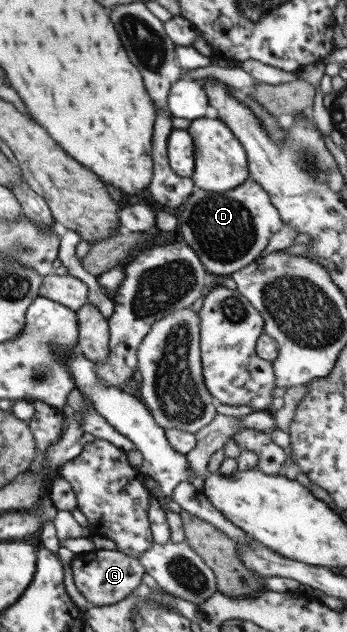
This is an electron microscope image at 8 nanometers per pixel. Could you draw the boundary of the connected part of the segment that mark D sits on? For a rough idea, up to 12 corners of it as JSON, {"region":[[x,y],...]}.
{"region":[[249,178],[194,186],[175,234],[208,275],[255,261],[282,221]]}

